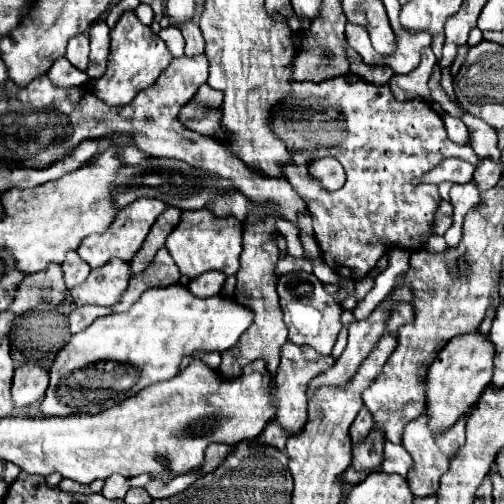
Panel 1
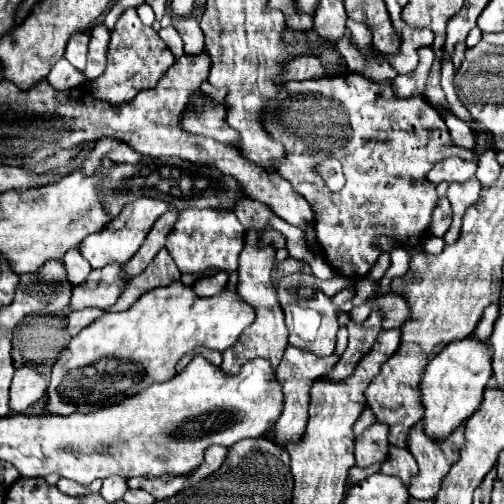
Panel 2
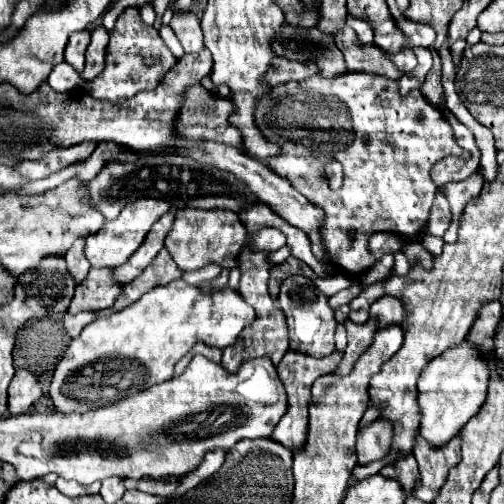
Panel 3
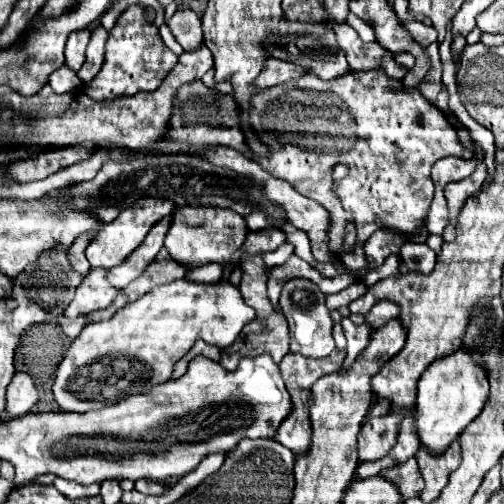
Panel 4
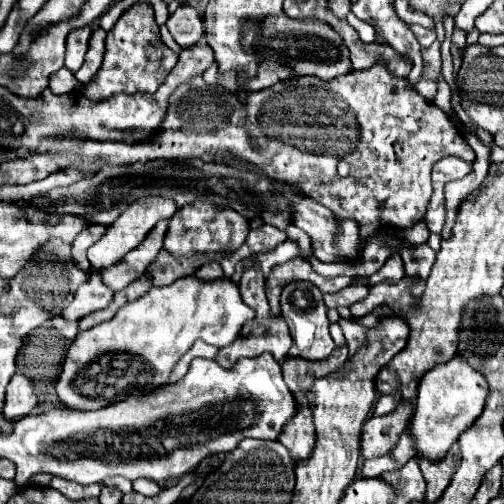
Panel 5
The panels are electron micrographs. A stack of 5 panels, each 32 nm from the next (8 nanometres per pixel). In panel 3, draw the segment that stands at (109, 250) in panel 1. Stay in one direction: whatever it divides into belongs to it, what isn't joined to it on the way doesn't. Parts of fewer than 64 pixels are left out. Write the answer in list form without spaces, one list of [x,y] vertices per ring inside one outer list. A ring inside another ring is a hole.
[[[140,198],[134,202],[128,202],[122,212],[124,218],[116,218],[112,222],[104,222],[104,228],[100,228],[100,232],[96,232],[94,236],[86,238],[86,258],[94,268],[102,268],[102,266],[120,266],[124,264],[136,250],[138,246],[144,242],[146,234],[150,232],[152,224],[166,214],[172,208],[172,204],[168,204],[168,200],[156,200],[156,198]]]

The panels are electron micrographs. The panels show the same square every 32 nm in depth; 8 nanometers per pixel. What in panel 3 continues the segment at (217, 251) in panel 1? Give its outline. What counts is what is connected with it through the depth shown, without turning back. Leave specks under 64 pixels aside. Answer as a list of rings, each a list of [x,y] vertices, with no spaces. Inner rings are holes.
[[[180,208],[172,230],[166,236],[166,250],[182,270],[198,270],[208,264],[220,264],[222,268],[234,268],[236,256],[246,242],[246,228],[240,216],[232,210],[198,210]]]

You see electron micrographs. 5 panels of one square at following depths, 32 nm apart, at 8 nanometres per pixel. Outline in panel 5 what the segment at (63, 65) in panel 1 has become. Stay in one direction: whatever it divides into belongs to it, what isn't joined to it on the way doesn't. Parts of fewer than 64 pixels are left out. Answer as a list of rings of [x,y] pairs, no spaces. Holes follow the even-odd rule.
[[[60,68],[58,72],[54,72],[50,76],[50,90],[54,94],[68,94],[68,92],[76,92],[80,88],[82,88],[82,84],[74,78],[74,74],[68,68]]]

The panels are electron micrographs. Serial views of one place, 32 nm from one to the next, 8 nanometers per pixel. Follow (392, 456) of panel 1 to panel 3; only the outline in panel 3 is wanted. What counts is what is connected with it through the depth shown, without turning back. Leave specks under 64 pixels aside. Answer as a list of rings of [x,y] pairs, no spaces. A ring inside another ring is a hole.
[[[414,456],[400,458],[400,460],[396,460],[396,464],[390,464],[390,466],[382,468],[382,470],[384,472],[380,472],[380,474],[398,480],[408,496],[412,496],[416,484],[420,482],[420,472],[418,472],[418,464],[416,464]]]

